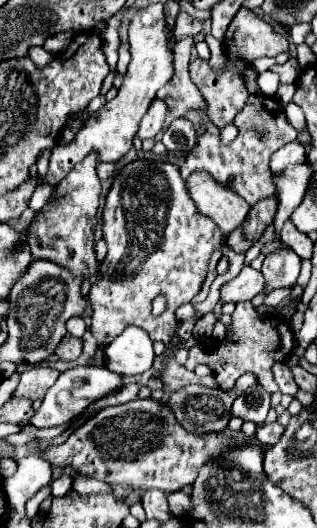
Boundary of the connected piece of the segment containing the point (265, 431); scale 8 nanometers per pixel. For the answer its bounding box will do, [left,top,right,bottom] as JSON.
[256,422,284,444]

